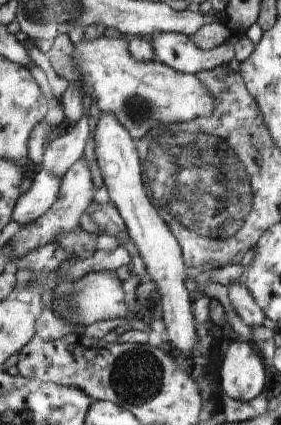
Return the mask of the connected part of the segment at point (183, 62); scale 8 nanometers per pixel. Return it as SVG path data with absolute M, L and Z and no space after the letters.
M158 31L150 40L155 60L183 73L196 75L226 65L235 58L234 39L208 50L198 48L191 37L182 33Z

